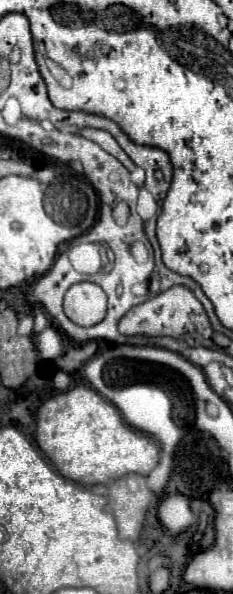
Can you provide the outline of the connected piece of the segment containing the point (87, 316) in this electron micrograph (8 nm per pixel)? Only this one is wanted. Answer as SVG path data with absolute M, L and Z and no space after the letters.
M92 281L75 283L66 291L64 313L76 325L90 327L103 320L103 307L107 307L104 289Z

